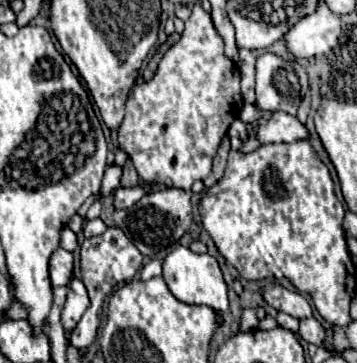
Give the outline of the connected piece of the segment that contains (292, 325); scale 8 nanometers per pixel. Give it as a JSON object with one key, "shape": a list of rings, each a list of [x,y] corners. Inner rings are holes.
{"shape":[[[279,312],[276,321],[279,326],[282,326],[286,329],[293,331],[294,333],[298,332],[299,329],[299,320],[283,312]]]}

